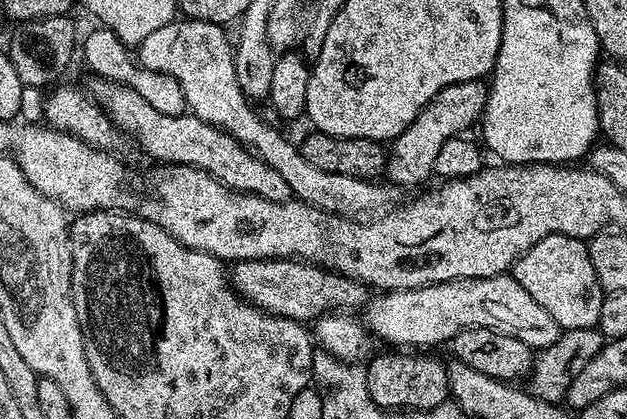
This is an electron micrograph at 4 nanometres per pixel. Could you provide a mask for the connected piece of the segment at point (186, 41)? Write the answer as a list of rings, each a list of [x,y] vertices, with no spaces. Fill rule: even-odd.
[[[177,17],[162,25],[138,48],[139,66],[154,73],[174,77],[184,94],[187,110],[202,121],[222,129],[234,137],[243,147],[257,155],[270,169],[283,177],[290,185],[293,196],[302,203],[322,209],[331,215],[340,215],[344,219],[360,219],[383,213],[401,202],[401,188],[384,181],[358,179],[354,175],[326,173],[316,165],[310,165],[301,154],[299,146],[291,143],[282,132],[256,116],[253,104],[242,93],[236,76],[236,57],[234,43],[219,23]]]

